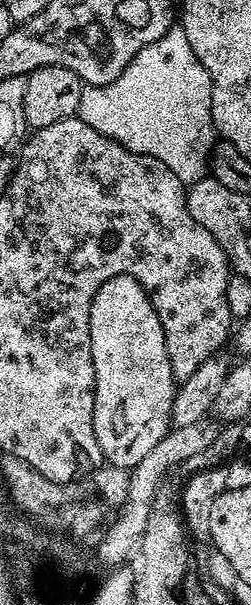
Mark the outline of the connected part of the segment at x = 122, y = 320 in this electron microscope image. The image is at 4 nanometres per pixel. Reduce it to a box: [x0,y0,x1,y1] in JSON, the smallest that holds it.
[89,274,177,469]

